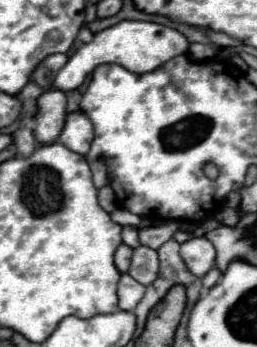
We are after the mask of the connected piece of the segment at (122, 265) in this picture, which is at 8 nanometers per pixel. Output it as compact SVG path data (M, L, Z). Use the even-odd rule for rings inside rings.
M121 244L117 248L117 252L115 252L115 266L119 268L119 272L127 272L129 270L131 254L133 254L133 248L127 248L127 244Z

